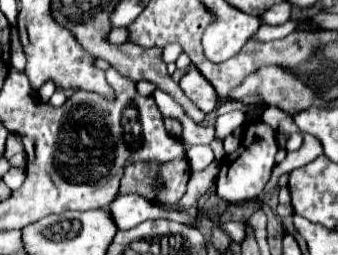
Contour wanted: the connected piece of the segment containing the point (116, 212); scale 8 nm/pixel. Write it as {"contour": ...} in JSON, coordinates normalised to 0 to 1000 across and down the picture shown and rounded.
{"contour":[[[408,765],[343,773],[320,804],[320,835],[331,843],[331,867],[343,875],[343,890],[355,906],[391,898],[432,859],[515,859],[515,867],[544,875],[544,882],[580,882],[580,867],[568,867],[556,851],[556,835],[527,827],[527,820],[497,820],[479,804],[456,804],[456,796],[444,796]]]}

